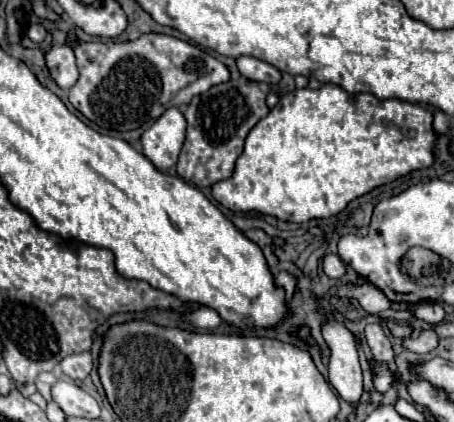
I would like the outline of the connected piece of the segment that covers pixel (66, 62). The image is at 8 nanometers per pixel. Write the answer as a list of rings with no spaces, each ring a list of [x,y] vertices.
[[[53,45],[49,51],[45,51],[45,63],[53,77],[53,81],[63,89],[71,89],[79,77],[73,49],[67,45]]]

